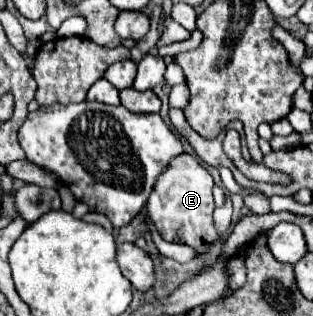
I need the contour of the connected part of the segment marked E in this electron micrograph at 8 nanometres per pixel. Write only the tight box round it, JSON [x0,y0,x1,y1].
[147,154,217,254]

